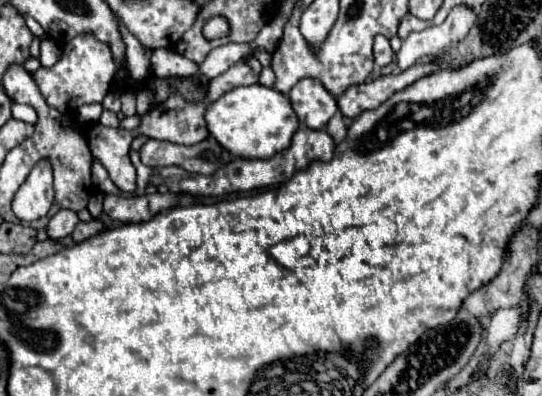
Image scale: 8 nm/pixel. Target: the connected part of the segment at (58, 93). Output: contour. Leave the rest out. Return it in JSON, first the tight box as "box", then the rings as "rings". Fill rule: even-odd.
{"box":[32,34,118,112],"rings":[[[78,34],[68,44],[64,44],[62,56],[52,68],[40,68],[32,74],[32,78],[36,80],[40,92],[52,108],[60,112],[72,112],[74,108],[80,108],[84,104],[102,102],[116,72],[118,62],[114,62],[110,46],[98,42],[98,38],[94,38],[92,34]]]}

